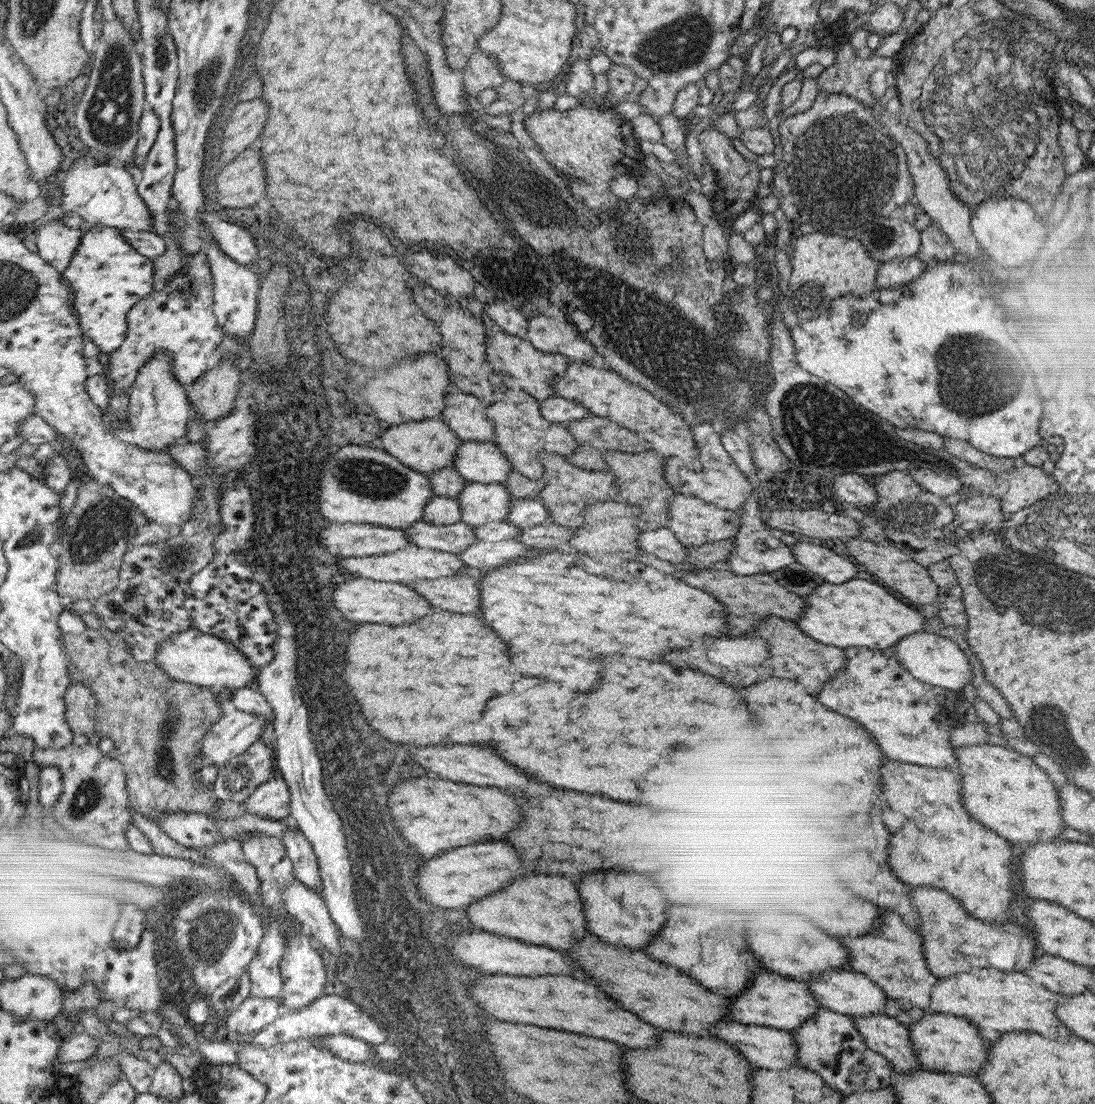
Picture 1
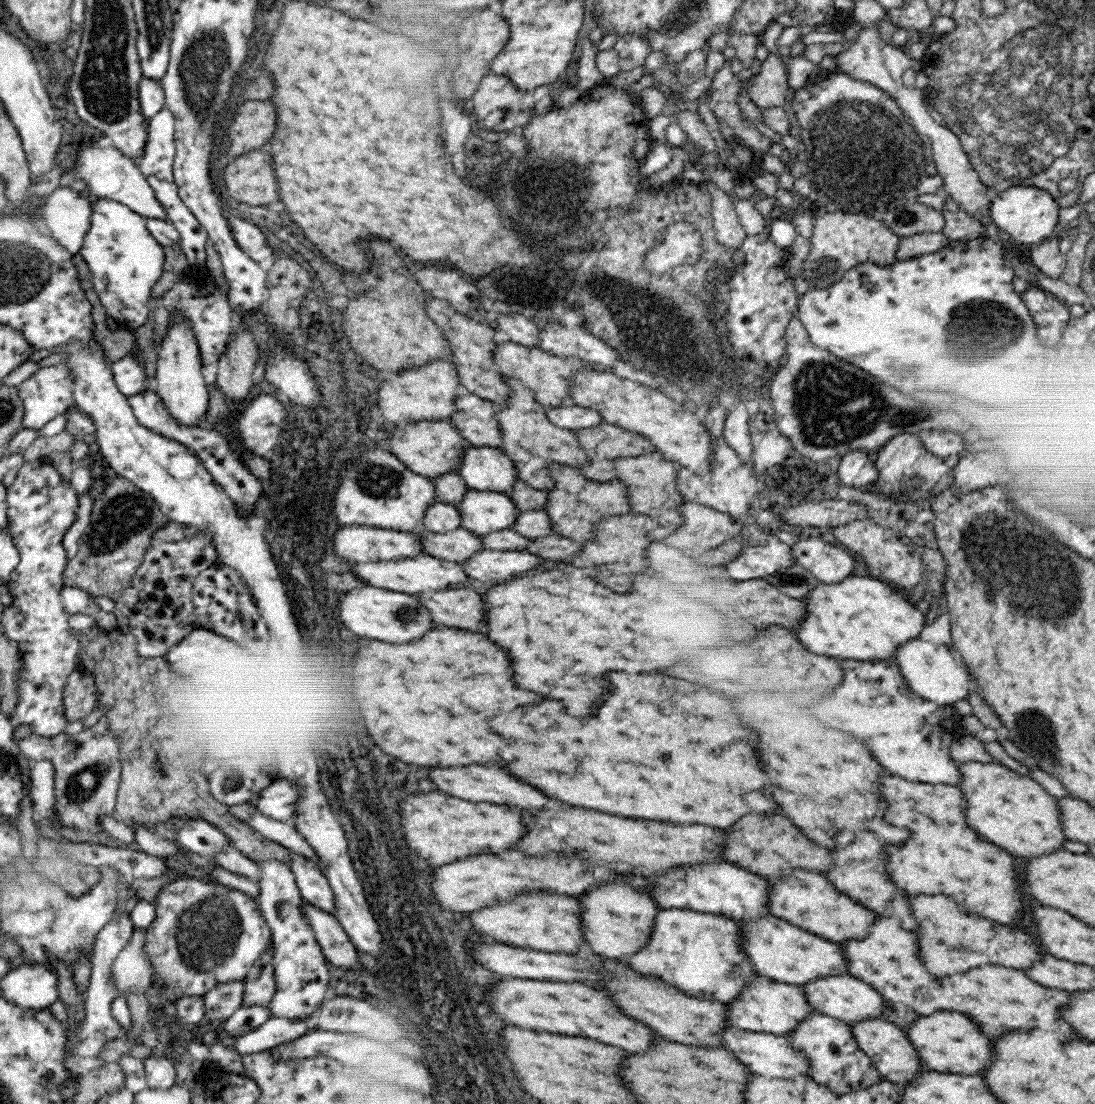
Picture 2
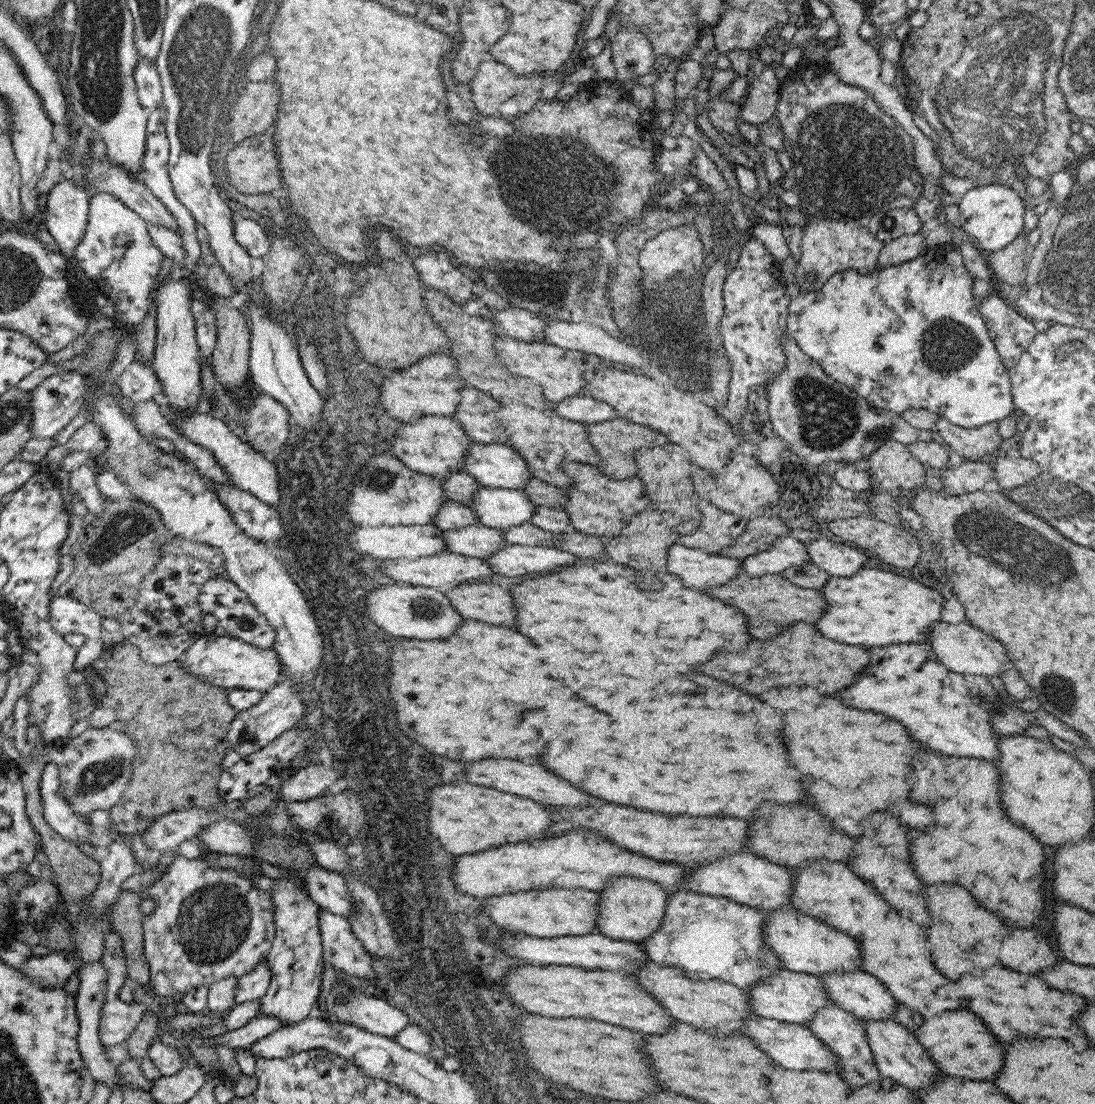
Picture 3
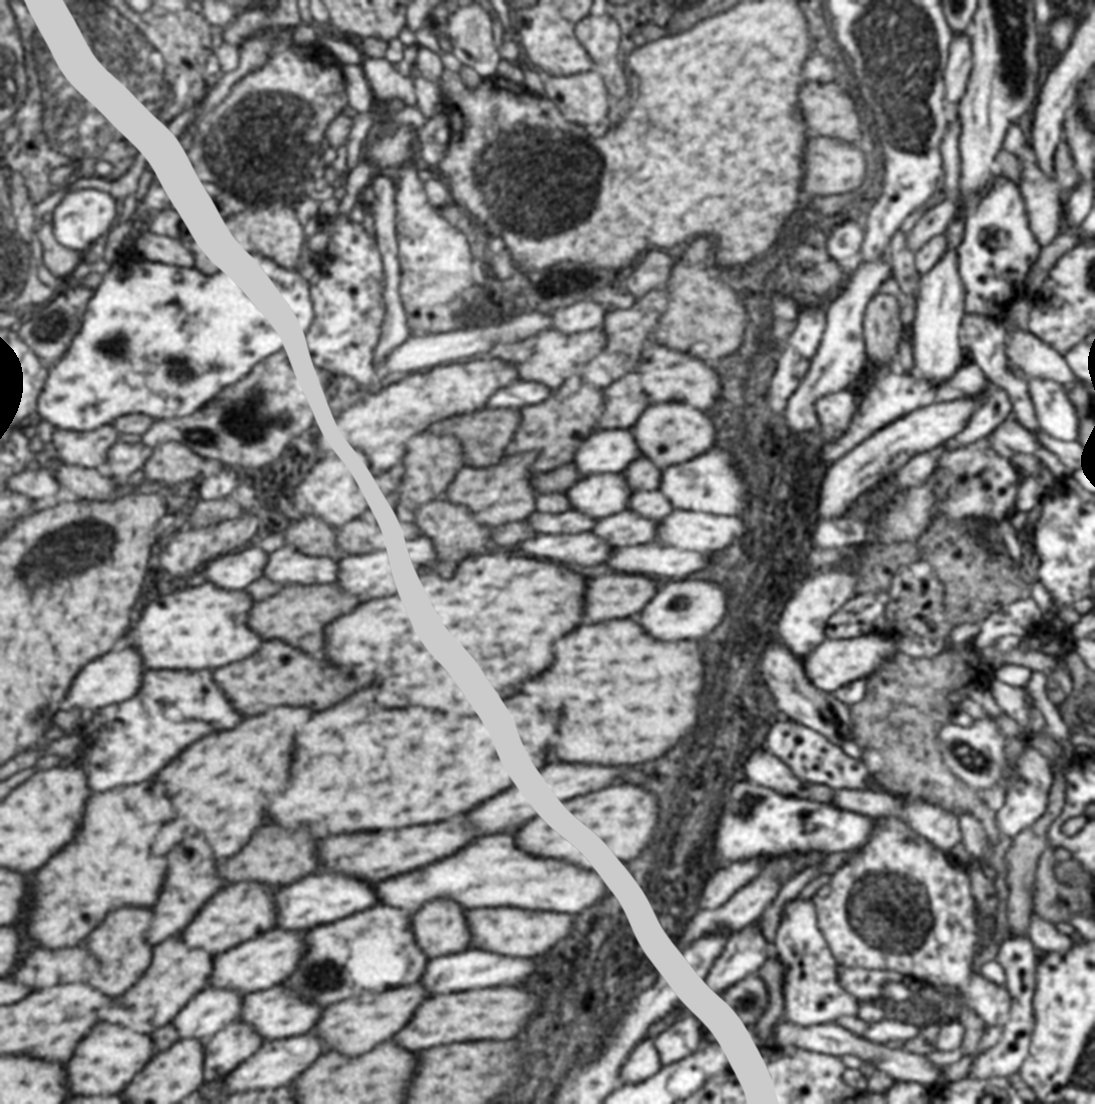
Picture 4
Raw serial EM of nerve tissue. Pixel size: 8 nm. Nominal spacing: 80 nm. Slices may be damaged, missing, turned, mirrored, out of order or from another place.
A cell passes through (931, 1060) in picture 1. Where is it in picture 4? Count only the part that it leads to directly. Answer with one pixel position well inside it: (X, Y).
(108, 1056)

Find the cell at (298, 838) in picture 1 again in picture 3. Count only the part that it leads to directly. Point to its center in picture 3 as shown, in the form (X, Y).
(327, 888)

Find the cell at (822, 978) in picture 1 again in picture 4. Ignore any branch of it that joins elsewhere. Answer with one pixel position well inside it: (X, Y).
(210, 1010)

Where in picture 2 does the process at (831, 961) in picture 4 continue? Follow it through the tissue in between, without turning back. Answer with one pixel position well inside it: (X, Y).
(302, 975)

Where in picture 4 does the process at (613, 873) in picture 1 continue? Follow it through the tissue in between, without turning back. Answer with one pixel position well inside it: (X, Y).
(440, 928)

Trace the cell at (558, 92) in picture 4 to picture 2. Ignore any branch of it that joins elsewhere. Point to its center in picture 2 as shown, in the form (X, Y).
(496, 93)

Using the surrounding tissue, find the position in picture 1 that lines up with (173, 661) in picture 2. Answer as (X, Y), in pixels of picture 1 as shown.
(177, 664)

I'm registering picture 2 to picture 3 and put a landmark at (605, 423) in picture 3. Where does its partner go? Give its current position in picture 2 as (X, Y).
(601, 431)

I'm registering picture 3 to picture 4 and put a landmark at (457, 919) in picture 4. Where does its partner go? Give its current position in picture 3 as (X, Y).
(625, 906)

